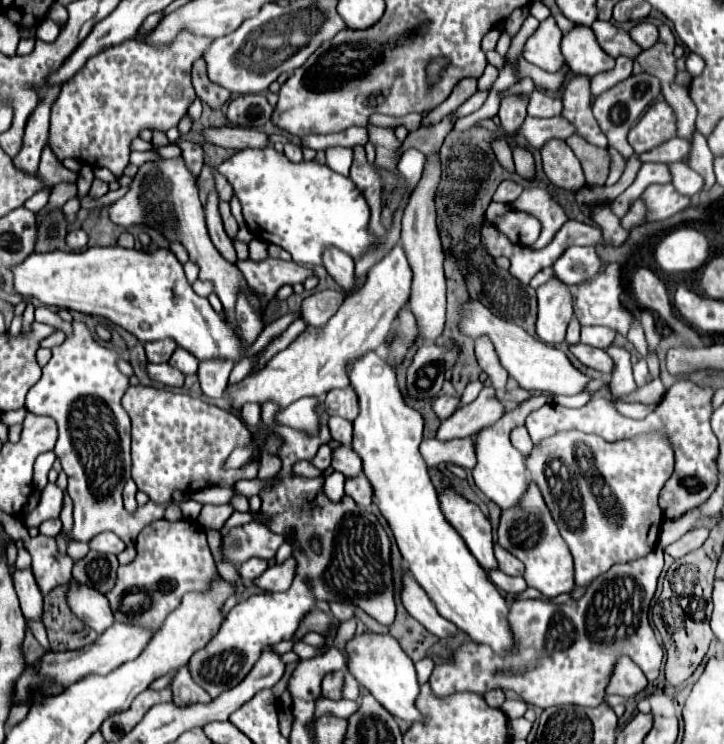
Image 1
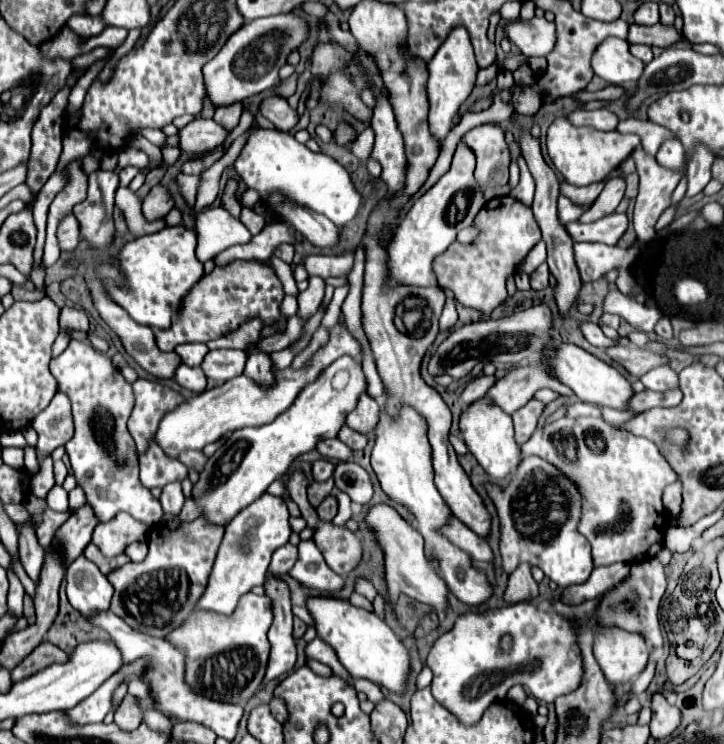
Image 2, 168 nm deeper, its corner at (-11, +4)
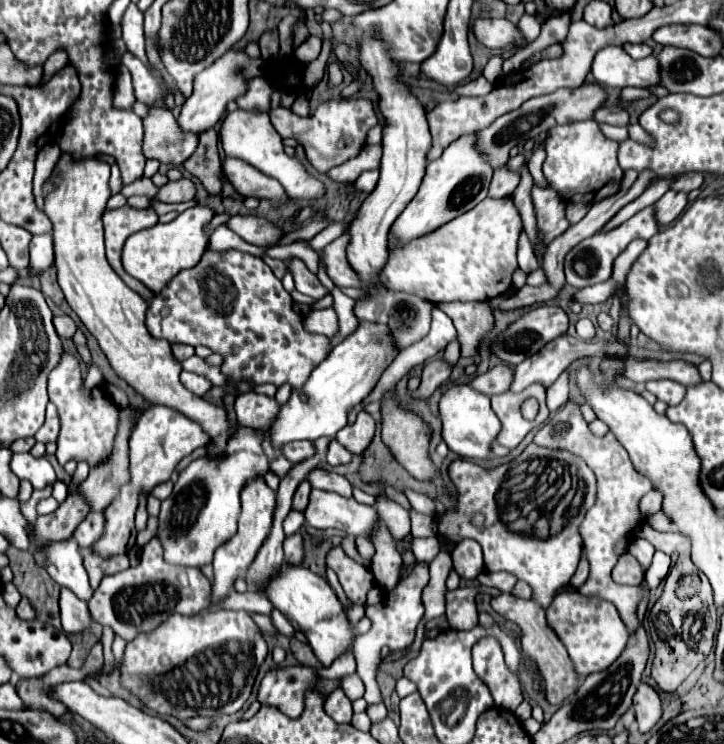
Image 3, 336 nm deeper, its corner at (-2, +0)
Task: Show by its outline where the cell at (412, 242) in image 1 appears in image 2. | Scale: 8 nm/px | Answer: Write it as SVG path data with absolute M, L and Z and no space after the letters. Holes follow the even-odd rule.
M460 26L460 28L452 30L448 34L444 44L438 48L434 58L428 62L428 84L426 84L428 102L430 102L428 124L430 124L432 136L440 142L440 146L444 144L448 132L452 130L454 118L456 118L462 102L466 102L466 98L470 96L470 92L474 88L476 72L478 72L478 66L476 66L476 60L474 60L474 50L472 50L472 44L470 44L470 36Z

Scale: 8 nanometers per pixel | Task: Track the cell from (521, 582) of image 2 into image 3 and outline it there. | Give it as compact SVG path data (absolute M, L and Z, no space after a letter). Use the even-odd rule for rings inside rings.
M503 592L501 596L493 598L491 606L499 616L515 622L521 628L521 632L523 632L523 638L521 638L523 652L527 656L535 658L535 662L537 662L537 666L539 666L539 670L541 670L541 674L547 682L547 700L551 704L561 704L565 698L569 698L575 692L575 688L579 686L579 676L573 670L573 664L569 660L569 654L567 654L565 646L559 642L557 634L547 626L545 610L531 600L519 600L519 598L511 596L509 592Z

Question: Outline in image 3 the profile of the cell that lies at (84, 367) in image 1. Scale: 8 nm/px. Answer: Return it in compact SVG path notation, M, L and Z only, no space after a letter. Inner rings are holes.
M63 354L59 366L49 374L49 400L55 404L61 422L55 452L59 464L65 464L71 458L75 458L77 462L87 460L89 466L97 466L99 462L103 462L113 448L113 438L119 424L119 408L103 388L93 388L87 392L83 390L79 360L71 354Z

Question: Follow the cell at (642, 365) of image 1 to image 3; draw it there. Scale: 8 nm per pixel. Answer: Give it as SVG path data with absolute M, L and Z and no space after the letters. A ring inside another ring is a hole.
M653 380L653 382L647 382L645 386L649 392L653 392L659 400L667 402L669 406L679 404L685 398L685 390L687 390L683 384L673 380Z

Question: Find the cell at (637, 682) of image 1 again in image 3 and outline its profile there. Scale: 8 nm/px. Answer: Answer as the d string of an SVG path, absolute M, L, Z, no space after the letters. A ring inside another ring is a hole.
M581 592L557 594L547 608L547 624L555 630L555 634L559 634L563 646L567 646L567 654L571 662L575 662L575 672L583 678L591 672L609 668L629 642L629 630L625 628L617 608L607 600L583 596Z

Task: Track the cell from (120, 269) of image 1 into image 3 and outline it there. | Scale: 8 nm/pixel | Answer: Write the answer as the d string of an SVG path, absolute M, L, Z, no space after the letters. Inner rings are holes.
M195 206L185 212L181 212L173 222L169 224L155 224L147 230L139 230L131 234L123 248L123 268L137 280L141 280L149 290L155 294L183 268L195 266L203 252L207 250L209 236L205 232L205 224L211 222L215 212L207 206Z

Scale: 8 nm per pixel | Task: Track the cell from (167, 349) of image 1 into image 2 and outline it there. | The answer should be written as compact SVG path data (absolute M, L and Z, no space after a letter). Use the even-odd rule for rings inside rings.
M234 260L226 268L214 268L210 276L204 276L184 298L180 316L174 318L170 330L156 332L156 344L164 352L172 352L178 344L186 342L208 342L226 332L236 330L246 320L260 316L266 326L280 320L280 302L284 290L276 274L266 262L244 262Z

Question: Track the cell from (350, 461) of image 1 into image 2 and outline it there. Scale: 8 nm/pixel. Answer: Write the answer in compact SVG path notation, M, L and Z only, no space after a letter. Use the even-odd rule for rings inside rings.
M332 438L332 440L328 440L328 442L320 442L320 444L316 446L316 450L318 450L322 456L330 458L330 460L348 462L348 460L354 458L354 450L348 450L348 446L344 446L344 442L340 442L338 438Z

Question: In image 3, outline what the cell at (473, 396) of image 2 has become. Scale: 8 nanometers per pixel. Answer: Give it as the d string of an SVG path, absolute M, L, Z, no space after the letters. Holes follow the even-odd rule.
M499 364L491 370L487 370L485 374L477 376L471 386L485 394L485 396L493 396L493 394L501 394L501 392L507 392L509 386L511 386L511 378L513 378L513 368L507 366L507 364Z

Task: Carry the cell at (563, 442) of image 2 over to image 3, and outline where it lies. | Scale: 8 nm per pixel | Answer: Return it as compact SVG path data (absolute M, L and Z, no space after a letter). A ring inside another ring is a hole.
M569 400L561 410L557 410L557 414L537 432L533 442L539 446L569 450L569 452L585 458L585 462L595 472L595 476L597 476L597 502L587 512L581 528L579 528L579 532L583 536L583 546L587 550L587 558L591 564L591 574L589 574L587 582L579 588L579 592L613 602L617 606L623 622L633 632L637 628L637 604L643 597L643 589L639 586L621 586L621 584L611 580L611 570L617 564L617 554L613 552L613 546L619 540L623 540L625 536L629 536L643 522L639 516L637 504L639 504L641 496L651 490L649 478L635 472L627 450L621 446L621 442L611 432L603 438L593 436L589 432L589 426L581 414L581 404L575 400Z

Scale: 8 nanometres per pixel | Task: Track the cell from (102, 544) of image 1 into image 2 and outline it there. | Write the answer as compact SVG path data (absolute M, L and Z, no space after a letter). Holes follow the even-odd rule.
M116 514L110 522L100 522L92 534L92 544L100 548L104 556L122 554L132 542L146 540L148 526L134 520L130 514Z

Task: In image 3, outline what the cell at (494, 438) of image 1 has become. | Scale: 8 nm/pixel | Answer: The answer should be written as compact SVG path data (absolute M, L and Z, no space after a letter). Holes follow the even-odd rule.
M469 384L451 386L439 400L439 418L443 422L443 440L445 444L457 452L461 458L469 460L485 460L491 456L489 444L499 434L499 418L493 414L489 398L473 390Z

